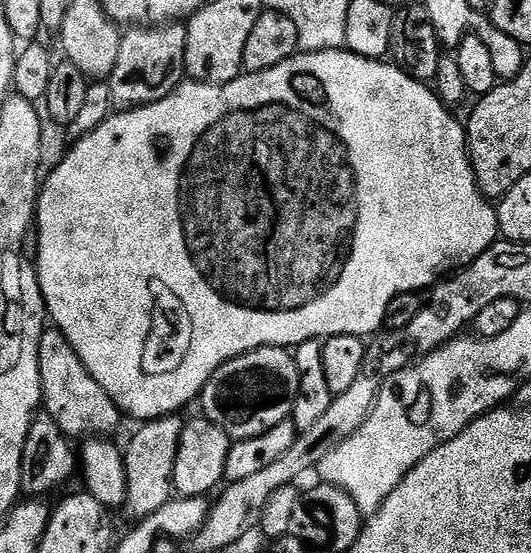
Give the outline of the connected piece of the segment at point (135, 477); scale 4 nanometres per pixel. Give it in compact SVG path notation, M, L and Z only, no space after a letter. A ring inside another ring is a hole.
M179 416L156 418L153 422L140 425L139 431L125 446L127 464L127 502L136 519L148 518L157 508L170 502L175 489L173 468L177 464L177 448L181 440L184 419Z

